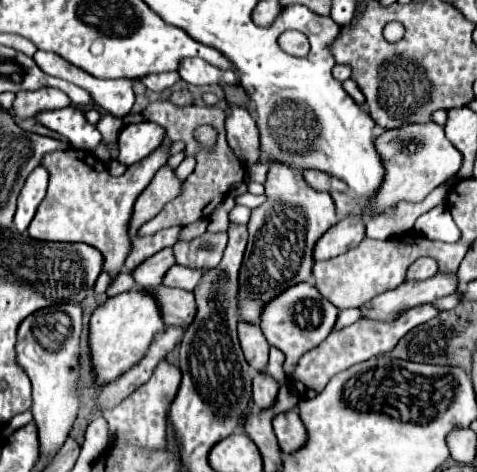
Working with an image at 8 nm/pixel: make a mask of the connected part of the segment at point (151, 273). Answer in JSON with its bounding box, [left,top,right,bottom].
[132,247,174,287]

